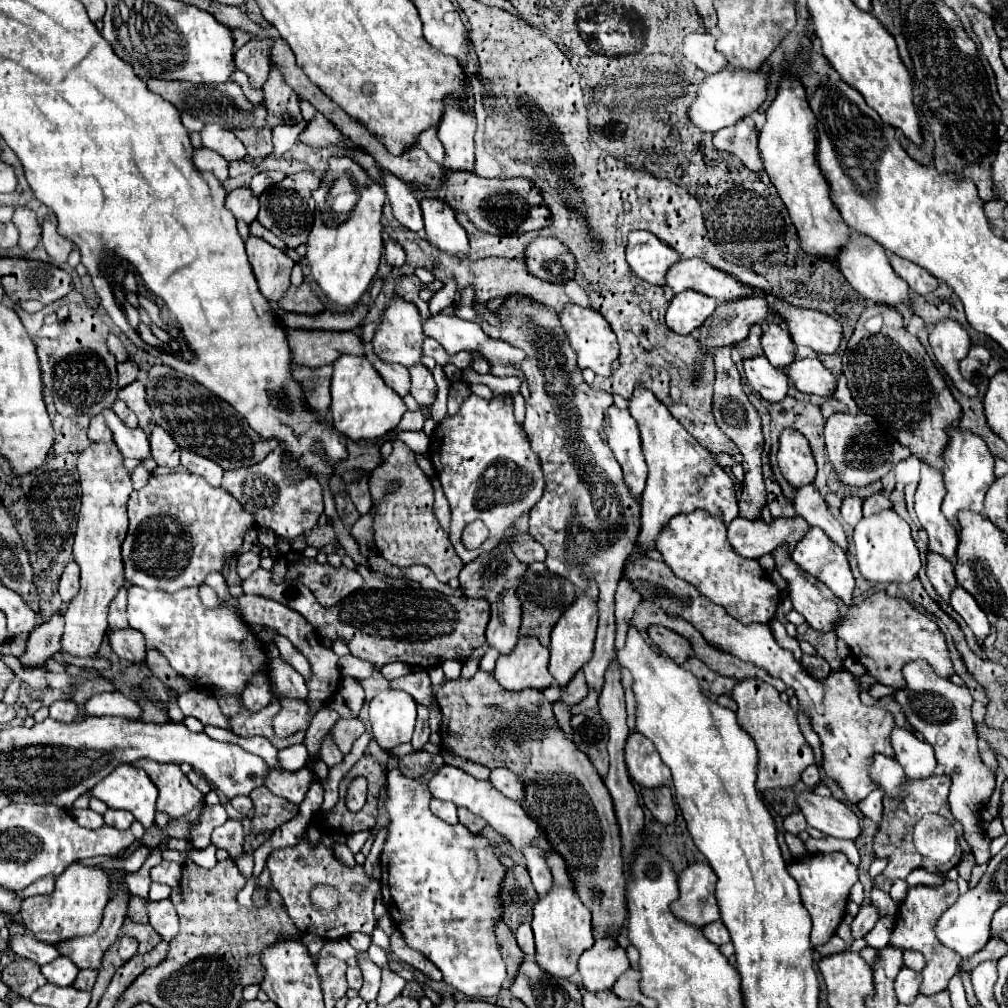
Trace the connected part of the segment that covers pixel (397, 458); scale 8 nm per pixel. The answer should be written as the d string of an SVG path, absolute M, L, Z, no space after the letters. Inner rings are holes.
M399 439L393 441L393 453L389 459L377 467L369 481L371 497L379 503L377 515L373 521L375 545L377 551L397 567L409 565L427 565L439 581L447 583L451 577L457 577L463 569L463 561L457 557L449 535L443 531L439 521L433 515L433 487L427 475L417 465L415 453ZM393 479L401 481L401 489L397 493L387 493L387 487Z

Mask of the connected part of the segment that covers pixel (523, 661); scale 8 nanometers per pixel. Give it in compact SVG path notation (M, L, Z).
M519 637L511 653L499 655L493 675L509 691L521 691L525 687L545 689L553 683L547 665L549 649L535 637Z

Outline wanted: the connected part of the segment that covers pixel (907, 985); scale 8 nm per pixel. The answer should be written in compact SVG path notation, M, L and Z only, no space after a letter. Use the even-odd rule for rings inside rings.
M903 967L895 979L895 993L901 1003L915 1001L915 997L919 995L919 973L909 967Z

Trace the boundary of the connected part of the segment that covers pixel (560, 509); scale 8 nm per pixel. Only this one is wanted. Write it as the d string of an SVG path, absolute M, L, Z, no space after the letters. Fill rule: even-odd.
M467 287L463 293L459 293L459 299L455 303L455 315L471 321L479 321L487 337L507 341L509 345L515 345L517 349L523 349L527 353L527 361L519 365L519 371L525 373L531 395L527 399L527 415L523 421L523 427L531 439L533 451L541 459L541 467L545 473L545 493L541 501L529 511L529 533L535 541L539 541L545 551L547 559L545 565L551 573L559 573L561 577L567 577L575 583L577 589L585 591L589 581L595 581L599 587L597 597L597 609L599 609L599 627L597 627L597 639L595 639L595 651L589 663L583 665L583 673L587 677L589 689L601 689L603 687L603 675L611 659L615 657L613 641L615 641L615 589L623 575L623 565L627 563L627 557L631 557L635 549L635 541L639 535L639 501L631 497L631 489L627 489L623 481L623 473L607 445L605 433L603 433L603 413L613 403L613 395L605 391L597 391L589 387L583 381L581 369L575 363L575 351L571 351L571 343L567 343L567 333L563 333L563 325L559 325L559 315L553 309L547 309L545 305L539 305L539 301L531 299L529 295L509 293L505 297L507 305L503 309L493 311L501 321L497 325L491 325L483 313L475 309L475 289Z

